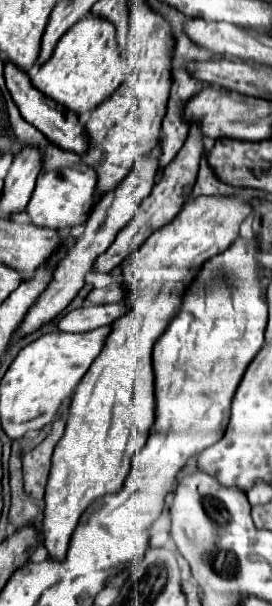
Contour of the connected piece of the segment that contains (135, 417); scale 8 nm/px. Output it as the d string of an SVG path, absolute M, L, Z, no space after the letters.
M195 197L195 199L187 199L185 207L181 209L181 213L175 217L175 221L171 221L169 225L157 229L157 233L153 233L139 249L137 253L131 253L123 263L121 263L121 269L123 269L123 287L125 287L125 305L129 307L129 311L125 313L125 317L119 317L117 321L111 323L111 333L107 335L105 339L105 345L103 345L103 351L97 355L97 359L93 361L93 365L89 367L89 371L83 375L83 379L79 381L75 393L73 393L73 401L71 401L71 407L69 407L69 419L67 419L67 427L65 427L65 435L61 437L61 441L57 443L55 451L53 451L53 457L51 457L51 473L49 473L49 483L47 483L47 489L45 489L45 517L43 517L43 547L47 549L47 555L53 559L53 561L65 561L65 555L67 555L67 549L69 549L69 541L71 541L71 535L79 523L79 517L85 513L85 509L95 503L97 499L105 497L105 495L111 495L111 493L117 493L123 489L123 483L125 483L125 477L129 475L129 469L131 469L131 459L137 451L143 449L143 445L147 443L147 437L149 437L149 429L153 427L153 421L155 421L155 375L153 375L153 365L151 365L151 351L153 351L153 345L157 341L157 337L165 331L165 325L173 319L173 313L177 313L177 305L181 305L181 293L185 293L185 289L189 287L189 281L193 281L193 277L197 275L197 269L201 269L201 265L205 261L209 261L211 257L215 257L217 253L223 253L237 237L239 237L239 225L241 221L251 213L251 205L245 203L245 201L239 201L239 199L233 199L233 197Z

